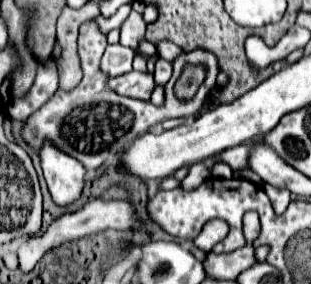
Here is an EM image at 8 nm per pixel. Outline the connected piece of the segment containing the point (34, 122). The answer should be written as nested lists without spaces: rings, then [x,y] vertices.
[[[85,22],[85,24],[81,26],[81,30],[79,30],[79,56],[81,56],[81,66],[83,66],[83,80],[81,80],[81,84],[79,84],[75,90],[71,90],[71,92],[63,92],[63,90],[55,92],[55,96],[53,96],[47,104],[43,104],[37,112],[33,112],[33,114],[29,116],[27,126],[25,126],[25,130],[23,130],[23,138],[25,138],[31,146],[35,146],[37,150],[41,148],[41,144],[43,144],[45,138],[51,138],[63,152],[67,152],[69,156],[77,158],[89,172],[97,170],[103,162],[109,160],[109,156],[115,156],[115,154],[119,154],[121,150],[125,150],[129,144],[133,144],[133,140],[135,140],[137,136],[149,132],[151,126],[163,122],[165,118],[181,118],[181,116],[185,116],[185,118],[195,118],[197,112],[201,110],[203,102],[209,98],[209,94],[211,94],[211,90],[213,90],[213,86],[215,86],[215,78],[217,78],[217,74],[219,74],[217,58],[215,58],[211,52],[193,50],[193,52],[181,54],[181,56],[173,62],[173,68],[177,70],[177,78],[181,76],[183,66],[187,66],[187,64],[201,66],[201,64],[203,64],[205,70],[207,70],[203,84],[199,86],[197,94],[195,94],[191,100],[179,100],[179,98],[173,94],[173,90],[169,92],[169,86],[167,86],[165,104],[163,104],[163,106],[153,106],[151,102],[143,102],[143,100],[133,100],[133,98],[119,96],[119,94],[115,94],[115,92],[107,86],[105,74],[99,70],[99,60],[101,60],[101,56],[103,56],[103,52],[105,52],[105,46],[107,46],[107,38],[97,30],[97,26],[95,26],[93,22]]]

